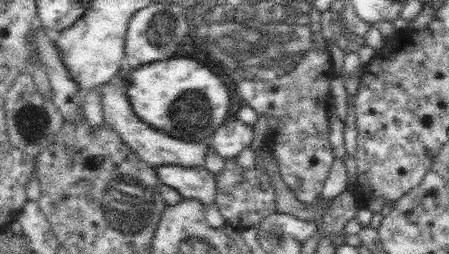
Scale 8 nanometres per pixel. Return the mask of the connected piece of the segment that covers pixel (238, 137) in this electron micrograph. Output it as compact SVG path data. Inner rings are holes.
M244 119L229 120L219 128L212 145L225 160L239 157L247 147L253 145L255 127Z

